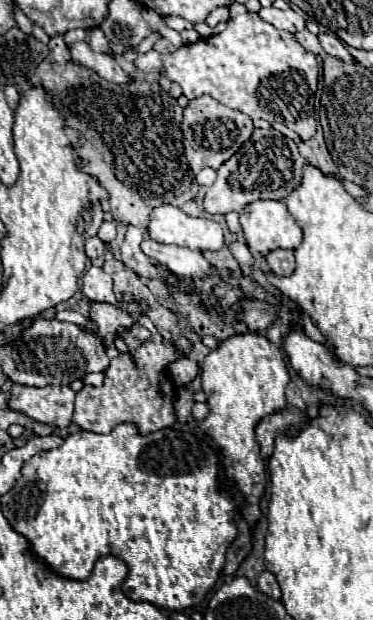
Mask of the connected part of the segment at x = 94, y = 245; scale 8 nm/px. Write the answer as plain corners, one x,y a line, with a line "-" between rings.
90,237
90,239
86,241
86,255
88,255
90,259
100,257
100,255
104,253
104,249
106,249
106,245
104,245
98,237

